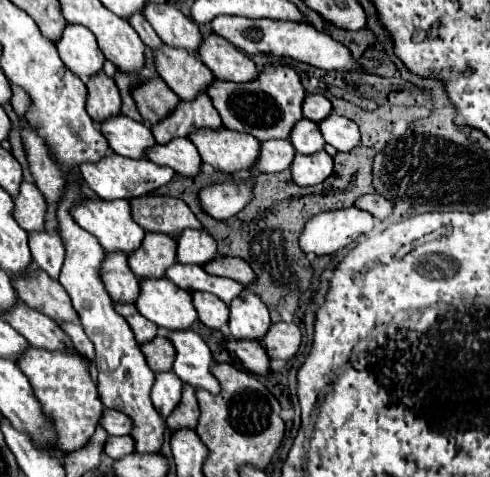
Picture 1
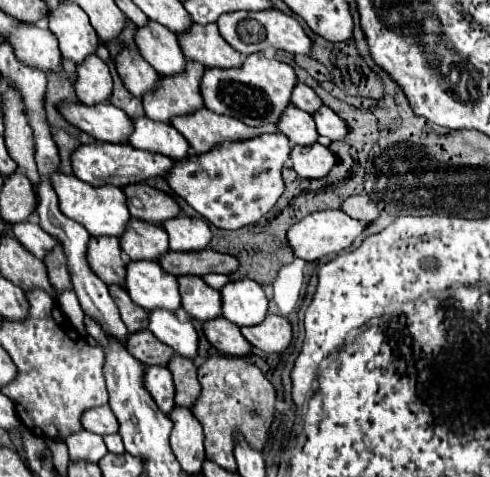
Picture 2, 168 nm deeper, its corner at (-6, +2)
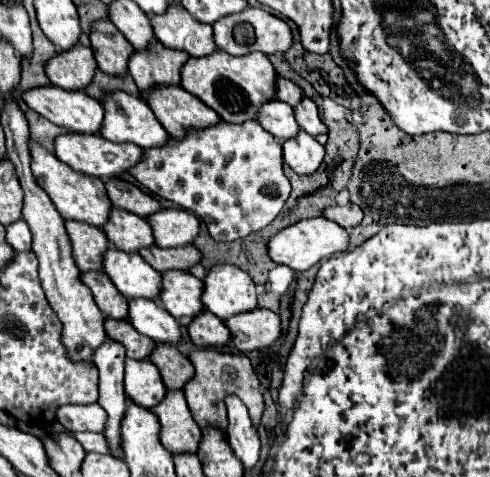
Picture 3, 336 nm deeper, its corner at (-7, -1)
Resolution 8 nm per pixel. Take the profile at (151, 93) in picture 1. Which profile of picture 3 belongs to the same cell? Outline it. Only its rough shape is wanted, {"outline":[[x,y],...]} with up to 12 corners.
{"outline":[[95,22],[91,46],[99,68],[127,74],[135,48],[111,22]]}

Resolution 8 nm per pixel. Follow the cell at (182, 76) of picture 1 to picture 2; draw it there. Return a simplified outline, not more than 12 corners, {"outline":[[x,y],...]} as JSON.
{"outline":[[148,19],[136,29],[140,55],[162,77],[186,65],[176,33]]}

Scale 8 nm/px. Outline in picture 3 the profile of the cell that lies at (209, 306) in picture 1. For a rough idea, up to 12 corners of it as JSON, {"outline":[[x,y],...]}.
{"outline":[[163,274],[163,306],[187,324],[203,312],[203,282]]}

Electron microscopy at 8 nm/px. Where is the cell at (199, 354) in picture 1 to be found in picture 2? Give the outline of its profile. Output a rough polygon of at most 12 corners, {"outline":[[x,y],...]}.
{"outline":[[154,309],[148,329],[174,353],[196,357],[198,335],[190,321]]}

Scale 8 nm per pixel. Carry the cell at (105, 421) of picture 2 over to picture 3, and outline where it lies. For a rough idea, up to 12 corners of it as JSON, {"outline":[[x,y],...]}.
{"outline":[[99,404],[61,406],[57,420],[71,432],[105,432]]}

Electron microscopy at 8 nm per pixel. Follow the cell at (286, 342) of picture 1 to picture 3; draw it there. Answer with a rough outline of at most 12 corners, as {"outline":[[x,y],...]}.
{"outline":[[255,308],[225,322],[239,352],[281,336],[279,314]]}

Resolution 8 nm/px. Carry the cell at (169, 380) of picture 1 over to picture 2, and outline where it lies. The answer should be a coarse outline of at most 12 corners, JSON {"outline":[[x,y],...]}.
{"outline":[[148,367],[144,387],[162,413],[174,407],[174,381],[166,367]]}

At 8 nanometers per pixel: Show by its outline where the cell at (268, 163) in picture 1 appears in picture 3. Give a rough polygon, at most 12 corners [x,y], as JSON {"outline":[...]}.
{"outline":[[221,122],[145,150],[151,194],[215,240],[265,228],[291,186],[281,142]]}

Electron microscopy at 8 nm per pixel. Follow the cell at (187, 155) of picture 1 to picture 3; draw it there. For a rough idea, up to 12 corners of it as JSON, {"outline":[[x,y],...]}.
{"outline":[[125,92],[103,100],[99,134],[161,148],[165,128],[145,100]]}

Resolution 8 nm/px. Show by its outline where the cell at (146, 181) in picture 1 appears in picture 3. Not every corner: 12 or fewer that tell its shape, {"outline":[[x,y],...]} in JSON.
{"outline":[[57,136],[55,156],[79,174],[119,176],[143,148],[103,136]]}

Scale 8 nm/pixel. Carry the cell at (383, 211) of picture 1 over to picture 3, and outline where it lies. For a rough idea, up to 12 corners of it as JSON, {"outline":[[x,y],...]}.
{"outline":[[357,204],[329,206],[325,218],[343,228],[359,226],[363,210]]}

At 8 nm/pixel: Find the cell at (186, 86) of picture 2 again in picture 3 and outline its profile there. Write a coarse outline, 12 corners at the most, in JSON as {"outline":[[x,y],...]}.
{"outline":[[155,42],[131,56],[139,92],[179,86],[187,52]]}

